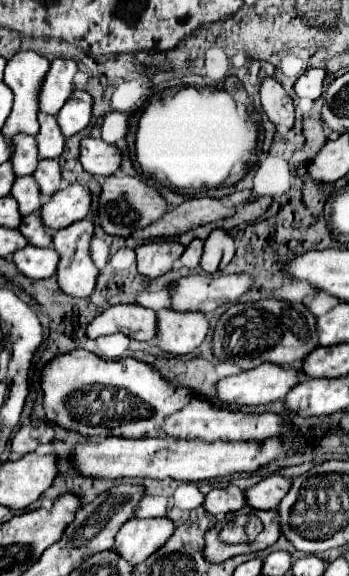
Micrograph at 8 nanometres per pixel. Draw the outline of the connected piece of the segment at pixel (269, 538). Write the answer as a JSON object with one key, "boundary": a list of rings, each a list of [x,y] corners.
{"boundary":[[[256,510],[256,516],[260,516],[260,536],[256,536],[256,540],[252,540],[252,544],[244,544],[244,554],[258,552],[258,550],[272,546],[282,534],[280,516],[276,510],[268,510],[268,512]]]}

